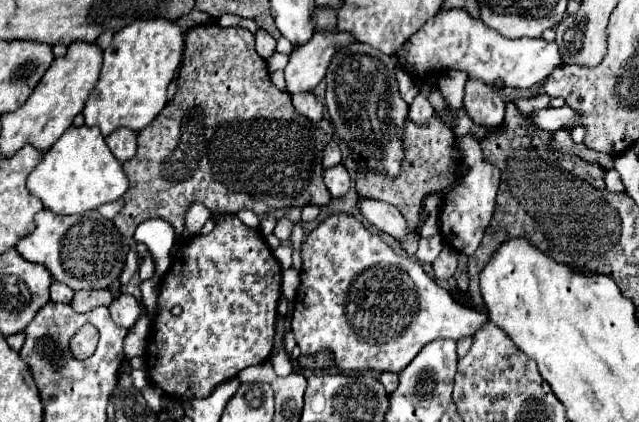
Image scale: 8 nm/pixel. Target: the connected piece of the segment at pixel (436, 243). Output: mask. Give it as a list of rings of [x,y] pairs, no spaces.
[[[435,234],[431,238],[419,238],[419,250],[417,250],[417,258],[421,262],[435,262],[435,258],[439,256],[439,252],[443,250],[445,240],[441,234]]]

